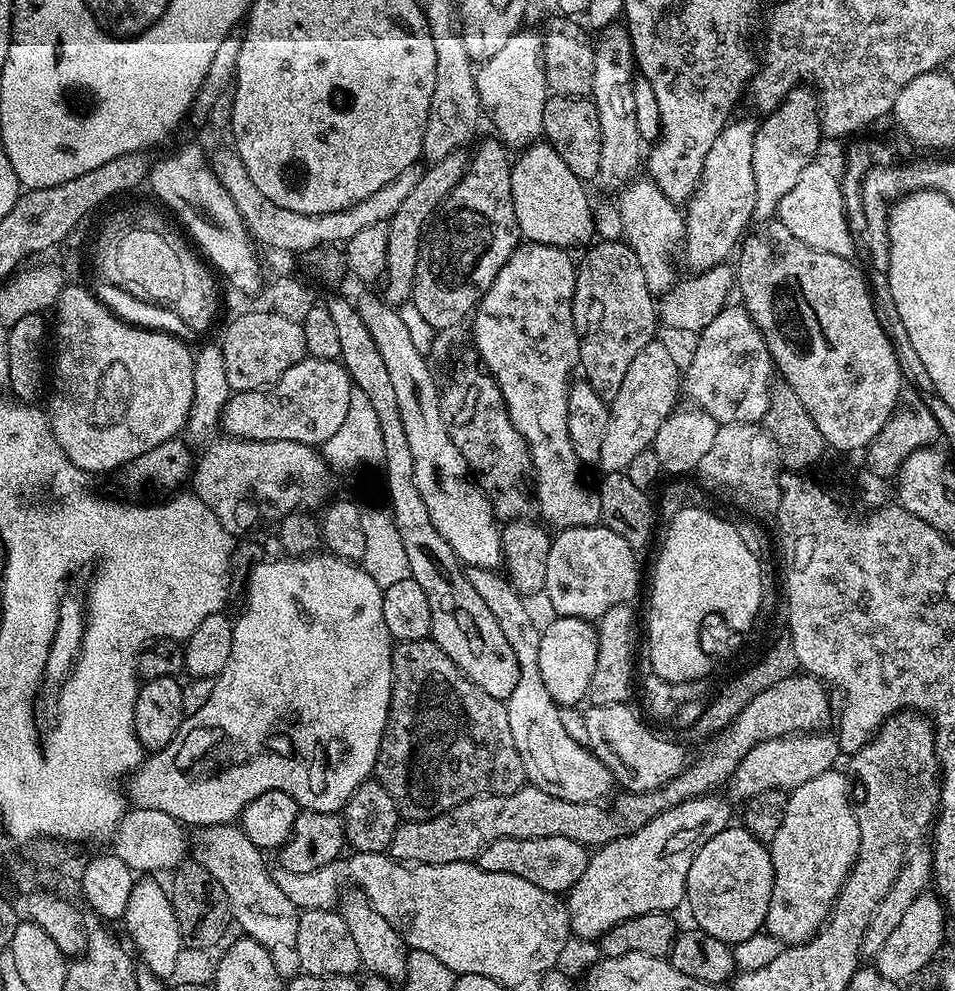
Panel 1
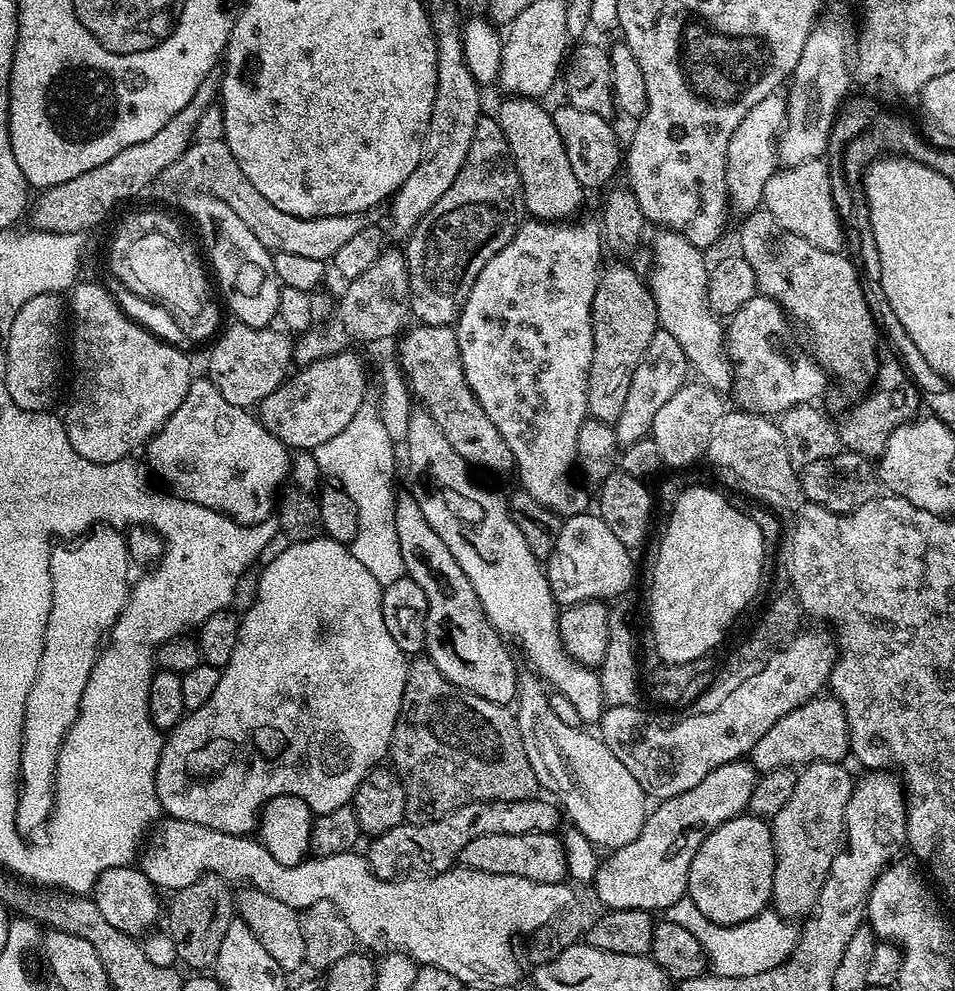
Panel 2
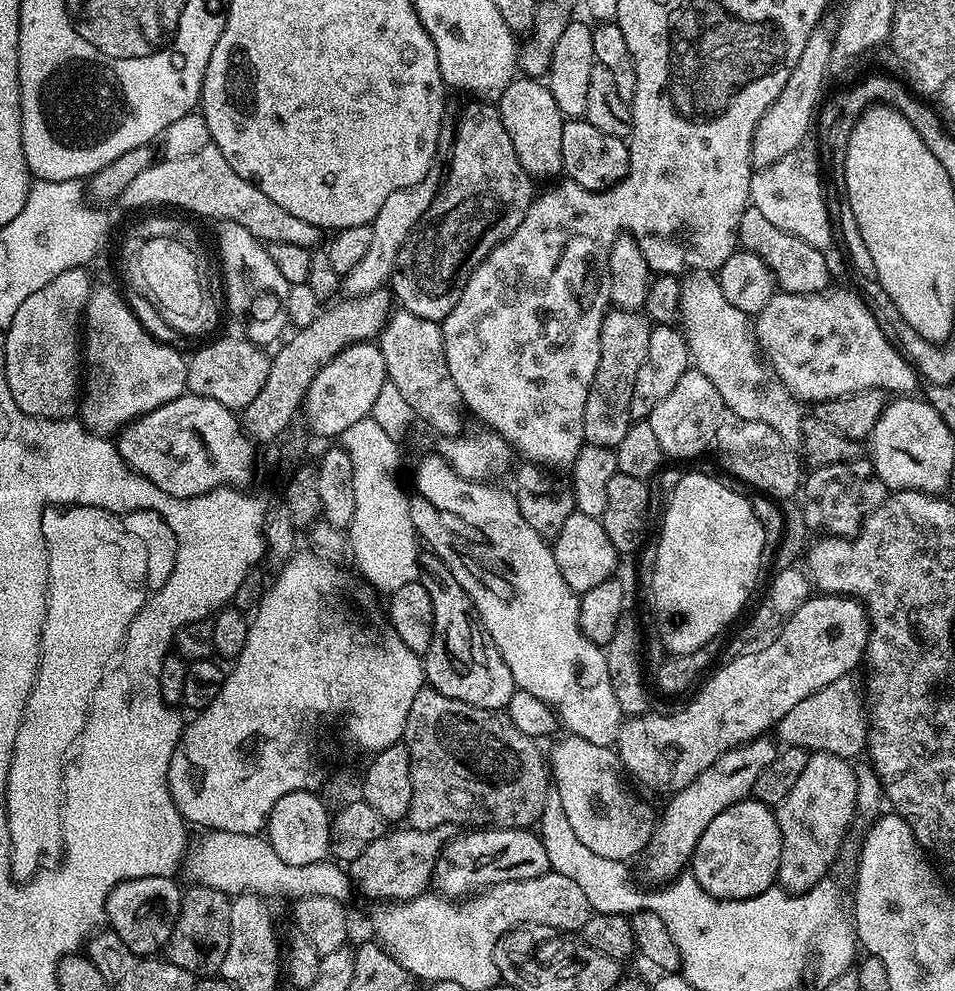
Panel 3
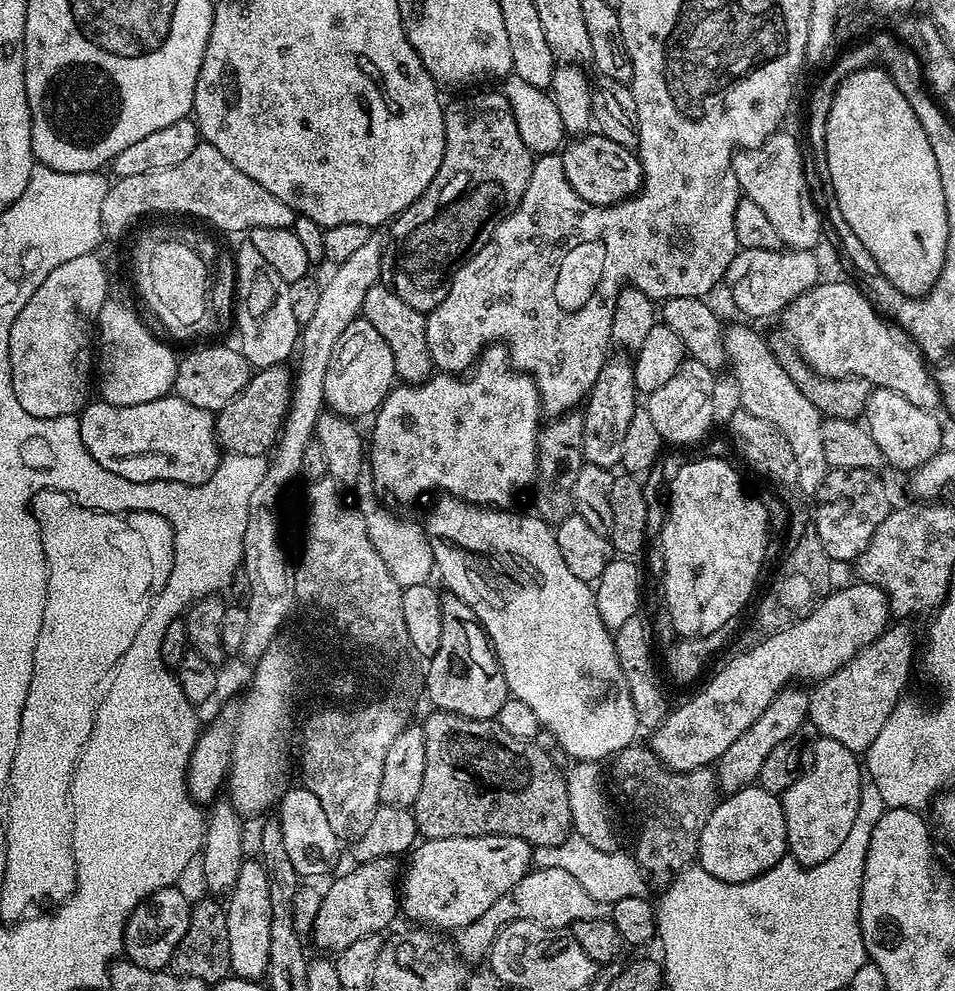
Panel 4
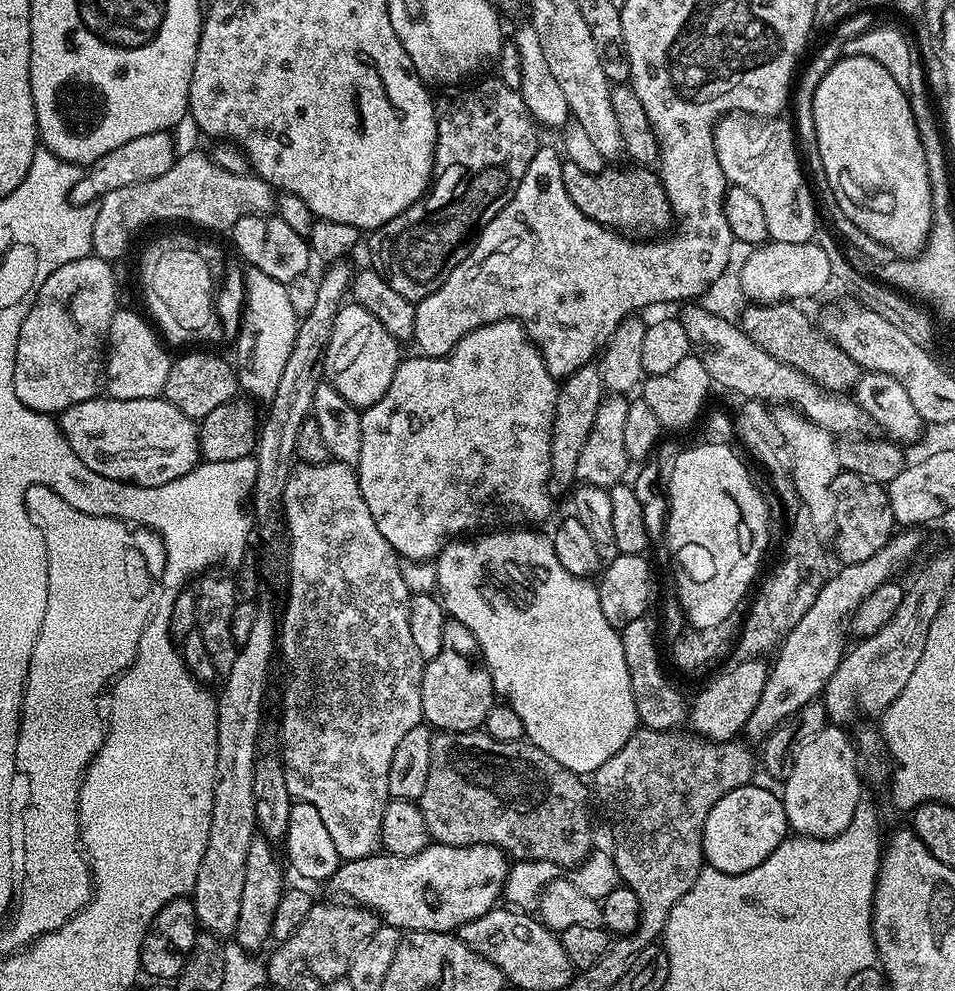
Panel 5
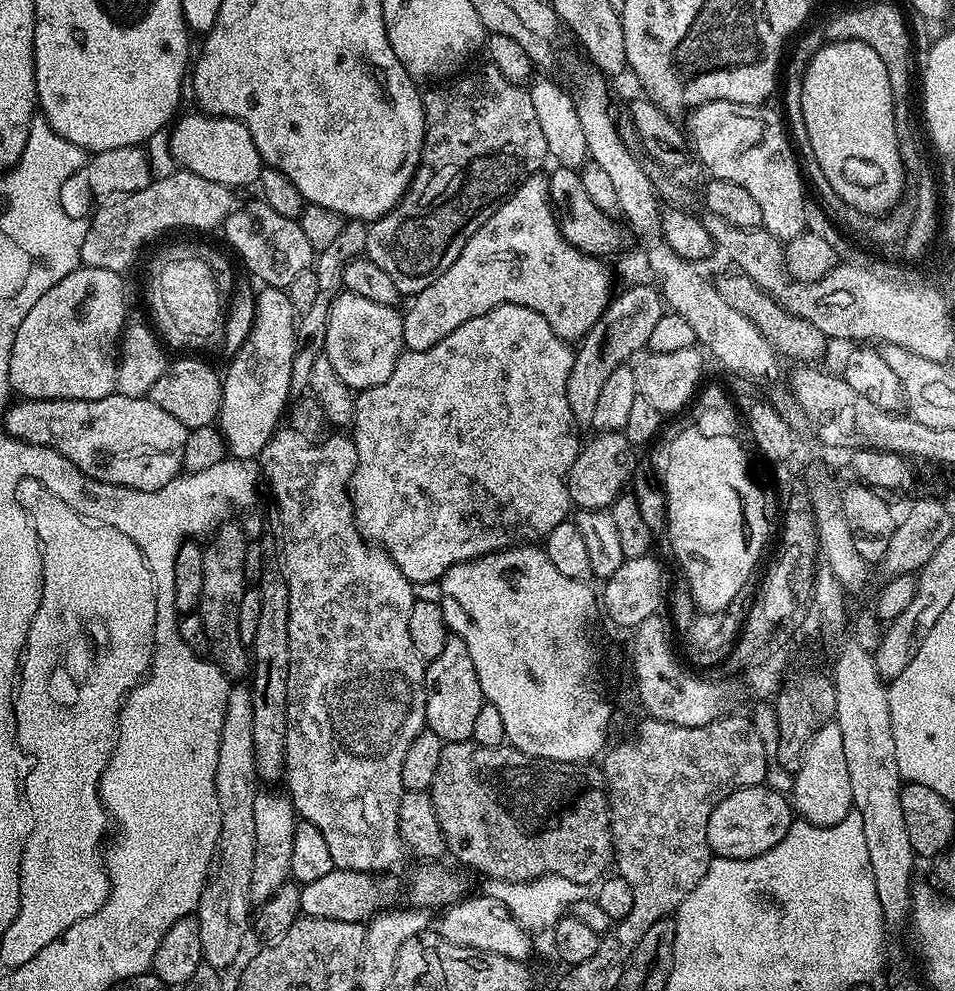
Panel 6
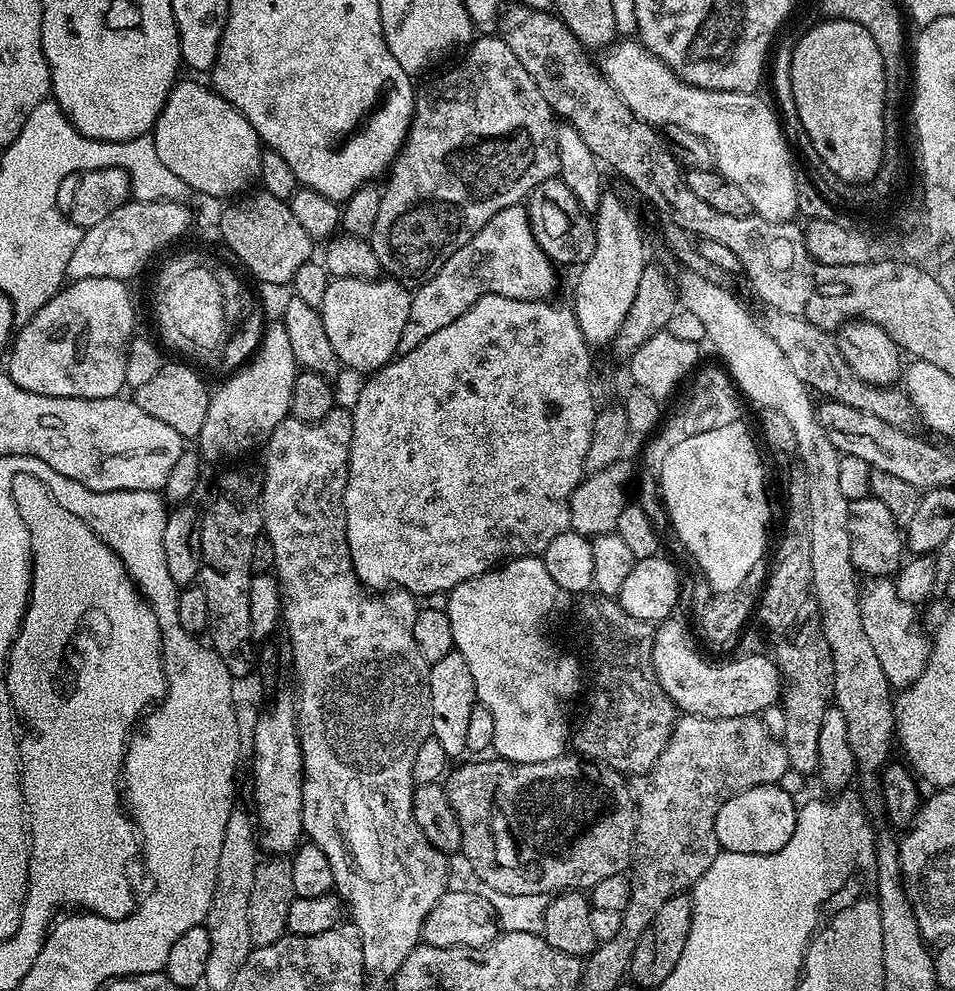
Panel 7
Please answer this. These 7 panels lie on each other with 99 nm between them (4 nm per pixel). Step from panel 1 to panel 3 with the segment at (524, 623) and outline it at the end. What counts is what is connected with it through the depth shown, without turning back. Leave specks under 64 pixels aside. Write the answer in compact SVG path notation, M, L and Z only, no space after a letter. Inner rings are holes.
M569 735L558 741L549 753L548 765L554 790L562 799L566 818L582 846L611 861L625 862L646 849L656 825L656 813L642 800L624 794L618 776L618 758L607 745L587 742Z

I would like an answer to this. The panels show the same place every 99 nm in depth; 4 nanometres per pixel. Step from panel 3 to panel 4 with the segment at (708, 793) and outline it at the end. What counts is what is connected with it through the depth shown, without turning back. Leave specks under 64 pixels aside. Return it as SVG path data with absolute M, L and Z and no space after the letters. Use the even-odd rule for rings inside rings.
M789 686L781 690L774 702L770 702L770 706L762 710L758 722L754 722L754 726L750 726L750 730L746 730L746 734L742 734L742 738L738 738L738 742L734 742L734 746L730 746L730 750L726 750L726 754L722 754L716 761L714 771L719 787L725 793L731 794L740 788L755 785L762 770L762 762L766 762L766 754L770 754L770 750L774 750L778 742L801 731L800 727L808 720L809 693L800 688L803 687Z

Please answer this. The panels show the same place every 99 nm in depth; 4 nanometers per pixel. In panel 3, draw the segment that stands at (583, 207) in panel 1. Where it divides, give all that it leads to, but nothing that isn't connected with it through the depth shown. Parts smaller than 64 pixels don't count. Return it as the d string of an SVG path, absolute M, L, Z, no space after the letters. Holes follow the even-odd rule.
M516 76L496 101L499 116L502 118L503 133L510 138L510 142L514 143L514 152L517 154L522 168L526 170L529 177L538 182L546 178L555 179L554 176L563 171L562 142L566 138L566 132L564 132L566 118L558 109L556 96L551 87L545 83L543 85L542 82L535 77Z

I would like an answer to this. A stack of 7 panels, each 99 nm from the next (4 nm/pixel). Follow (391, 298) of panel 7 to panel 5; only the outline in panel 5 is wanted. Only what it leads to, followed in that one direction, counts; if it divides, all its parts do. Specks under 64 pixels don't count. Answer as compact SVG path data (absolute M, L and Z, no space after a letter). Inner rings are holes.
M355 302L345 303L334 318L334 330L324 355L324 375L327 383L332 384L334 390L338 390L338 394L342 394L342 398L346 398L346 402L350 402L355 408L363 410L374 406L374 402L378 402L378 398L382 398L382 394L390 390L394 370L402 359L400 348L402 348L401 341L394 339L390 330L386 330L386 326L382 326L382 322L378 322L378 318L370 314L370 310Z

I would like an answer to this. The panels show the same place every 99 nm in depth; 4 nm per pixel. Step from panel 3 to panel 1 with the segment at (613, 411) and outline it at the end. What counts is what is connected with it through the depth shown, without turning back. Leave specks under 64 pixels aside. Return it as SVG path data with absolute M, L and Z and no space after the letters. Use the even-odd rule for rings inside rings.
M623 239L600 240L588 250L576 269L572 299L574 330L580 343L578 368L584 371L581 372L583 379L590 387L605 402L611 402L618 390L622 390L626 370L630 362L634 362L638 350L657 335L658 308L654 303L654 293L646 286L646 274L642 274L638 254L634 254Z

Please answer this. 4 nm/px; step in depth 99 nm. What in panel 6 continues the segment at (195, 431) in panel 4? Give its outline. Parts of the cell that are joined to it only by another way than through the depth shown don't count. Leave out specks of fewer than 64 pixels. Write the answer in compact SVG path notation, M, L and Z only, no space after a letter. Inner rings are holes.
M113 394L97 400L26 400L17 399L9 403L3 413L3 431L15 440L25 440L27 444L41 444L53 448L58 454L70 458L78 470L82 470L90 480L101 480L107 484L126 486L134 490L153 492L175 476L181 475L184 466L184 451L189 429L166 414L162 406L143 396L121 396Z

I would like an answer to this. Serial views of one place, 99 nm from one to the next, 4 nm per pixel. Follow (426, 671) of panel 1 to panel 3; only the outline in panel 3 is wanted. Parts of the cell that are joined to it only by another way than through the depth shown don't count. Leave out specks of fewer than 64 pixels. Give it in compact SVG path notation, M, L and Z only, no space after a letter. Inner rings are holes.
M425 686L414 698L414 703L410 706L410 714L406 714L406 726L404 727L402 742L410 754L410 810L406 820L411 827L418 830L434 830L443 824L468 826L471 825L468 824L471 820L480 820L476 822L491 822L497 828L531 829L539 821L544 799L550 790L549 765L546 763L545 753L540 753L540 748L536 745L539 743L533 737L522 734L522 730L518 730L518 726L510 723L503 711L470 706L466 702L458 702L458 698L446 698L446 694L434 690L431 686Z

